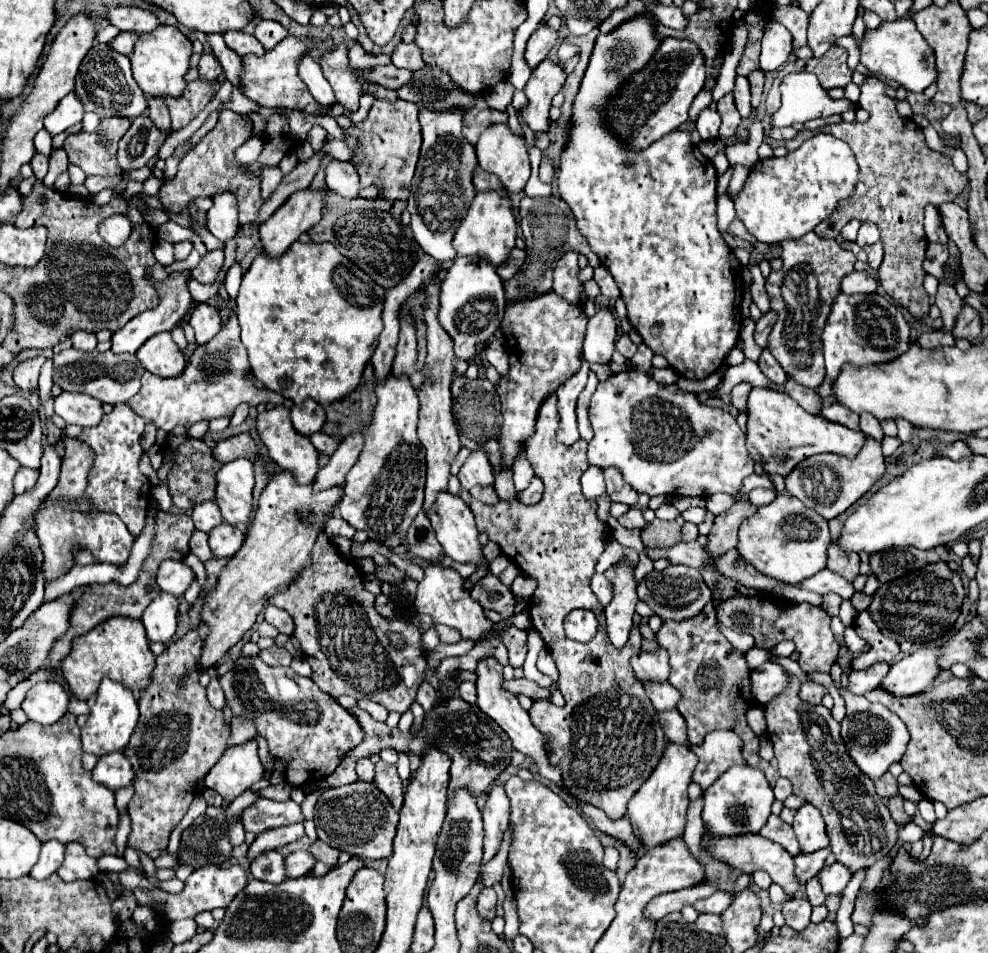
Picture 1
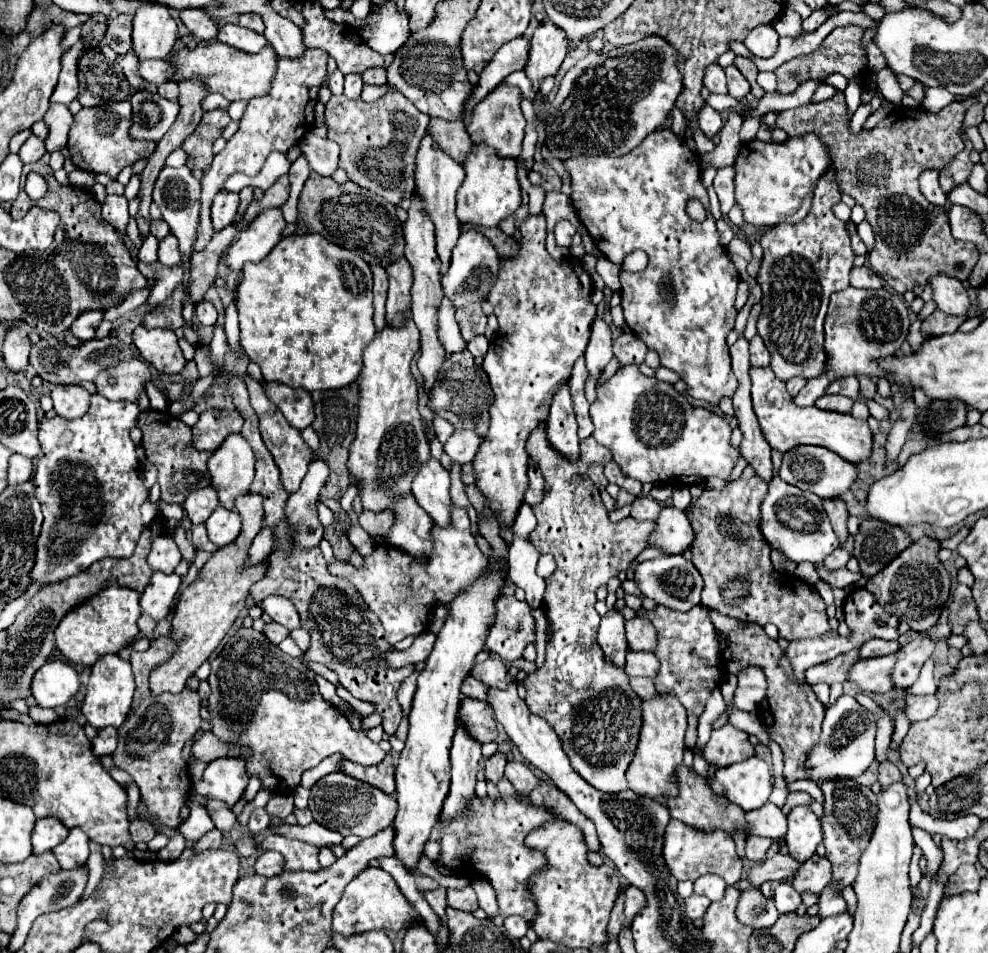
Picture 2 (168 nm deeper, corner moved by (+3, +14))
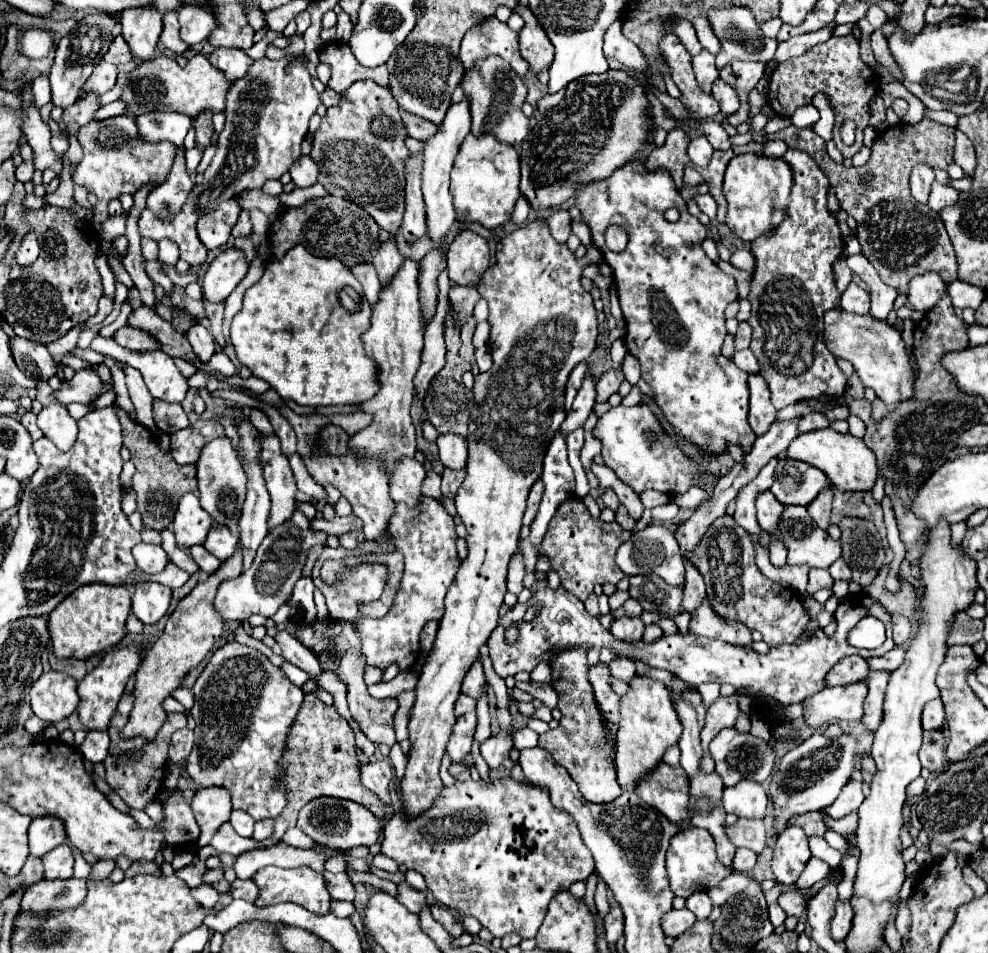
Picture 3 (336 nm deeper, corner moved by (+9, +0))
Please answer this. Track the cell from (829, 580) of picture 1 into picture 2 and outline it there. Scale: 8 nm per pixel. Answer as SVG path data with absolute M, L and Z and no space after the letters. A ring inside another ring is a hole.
M837 548L837 550L833 550L833 552L823 560L823 566L825 566L827 570L835 572L835 570L843 568L843 566L847 564L847 560L849 560L849 552L847 552L845 548Z

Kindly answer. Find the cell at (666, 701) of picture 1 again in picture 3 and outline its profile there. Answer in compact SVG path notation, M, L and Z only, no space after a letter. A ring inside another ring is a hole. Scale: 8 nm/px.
M617 658L617 660L611 660L611 676L623 680L623 682L629 682L633 676L635 676L635 664L627 658Z

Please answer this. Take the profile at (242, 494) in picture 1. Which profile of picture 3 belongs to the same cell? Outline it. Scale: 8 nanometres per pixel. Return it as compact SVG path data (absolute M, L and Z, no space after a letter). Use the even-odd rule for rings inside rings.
M227 436L215 438L203 446L199 462L197 462L197 486L199 486L199 502L203 510L211 514L211 518L223 526L229 526L231 530L237 530L239 514L245 500L245 482L247 476L243 472L243 466L237 458L237 452L233 450L233 444Z

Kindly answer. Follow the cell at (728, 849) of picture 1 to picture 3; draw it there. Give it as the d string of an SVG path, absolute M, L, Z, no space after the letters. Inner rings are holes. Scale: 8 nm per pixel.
M663 762L663 766L655 770L655 774L647 774L645 782L639 782L639 786L635 786L635 794L651 808L657 808L661 814L665 814L671 822L681 822L683 826L687 826L689 782L683 768L675 768Z

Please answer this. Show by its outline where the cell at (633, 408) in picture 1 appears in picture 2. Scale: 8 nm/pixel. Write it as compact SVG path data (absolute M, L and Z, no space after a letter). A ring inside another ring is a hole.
M625 364L623 368L617 370L617 374L615 374L613 378L609 378L609 380L605 380L601 386L597 386L597 400L595 400L595 402L591 404L591 408L589 408L591 420L593 420L593 424L595 424L593 438L595 438L601 446L605 446L605 448L611 450L613 460L621 466L621 470L625 472L625 476L635 478L635 480L639 480L639 482L651 482L651 484L665 484L665 482L669 484L669 482L675 482L675 484L679 484L679 486L687 486L687 484L703 482L703 480L707 480L707 478L711 478L711 476L729 478L731 470L735 468L735 464L737 464L737 460L739 460L739 456L741 456L741 448L731 444L731 426L729 426L729 420L727 420L725 416L719 416L719 414L707 410L707 408L691 406L691 404L687 402L687 398L685 398L681 392L675 390L673 384L669 384L669 390L655 390L657 384L659 384L659 380L657 380L655 376L653 376L653 378L647 378L647 376L639 370L639 364Z

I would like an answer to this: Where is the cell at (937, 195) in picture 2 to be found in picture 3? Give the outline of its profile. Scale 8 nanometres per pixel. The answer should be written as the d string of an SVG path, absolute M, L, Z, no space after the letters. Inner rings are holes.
M917 164L913 166L911 170L911 196L921 202L921 204L927 204L927 196L929 196L929 190L931 190L931 182L935 180L935 174L933 174L933 168L927 166L927 164Z

